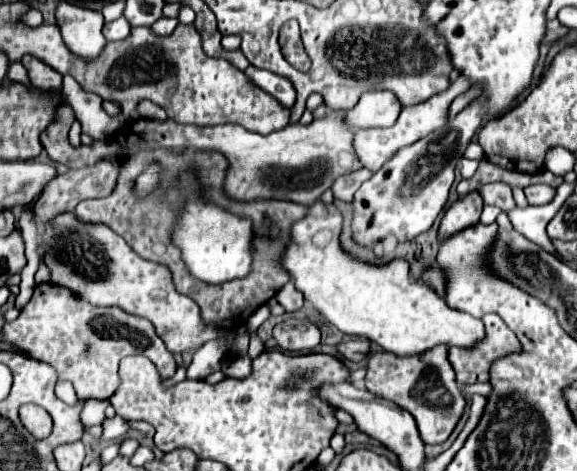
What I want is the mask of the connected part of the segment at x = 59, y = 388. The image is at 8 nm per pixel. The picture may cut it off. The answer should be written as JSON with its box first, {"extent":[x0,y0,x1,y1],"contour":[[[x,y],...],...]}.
{"extent":[55,381,78,405],"contour":[[[58,381],[55,386],[55,394],[69,405],[75,405],[78,402],[75,390],[68,381]]]}

